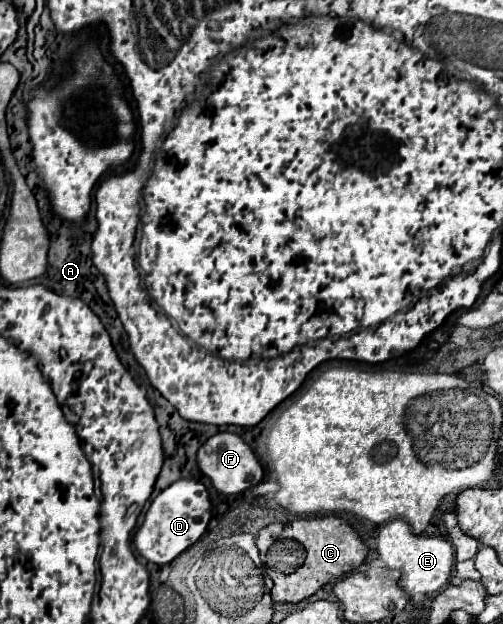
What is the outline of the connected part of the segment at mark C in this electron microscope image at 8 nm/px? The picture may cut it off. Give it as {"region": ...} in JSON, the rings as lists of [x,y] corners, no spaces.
{"region":[[[335,515],[315,517],[315,519],[295,519],[291,523],[267,525],[265,529],[259,531],[259,537],[257,537],[257,547],[261,551],[261,557],[265,559],[269,547],[281,539],[297,539],[299,543],[303,543],[307,557],[305,557],[305,563],[291,575],[283,575],[275,569],[267,569],[267,575],[275,583],[273,591],[271,591],[273,601],[279,601],[279,603],[299,603],[303,599],[309,599],[321,587],[341,579],[345,573],[357,569],[369,553],[367,545],[361,541],[359,533],[347,521],[343,521],[341,517],[335,517]]]}

